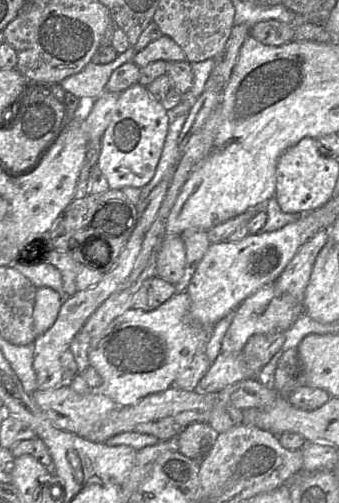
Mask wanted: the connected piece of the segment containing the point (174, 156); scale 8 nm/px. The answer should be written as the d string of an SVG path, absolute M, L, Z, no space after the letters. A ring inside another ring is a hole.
M188 114L175 118L169 117L169 129L165 139L162 154L151 181L141 188L140 199L146 199L151 191L166 177L172 177L181 157L179 135Z

